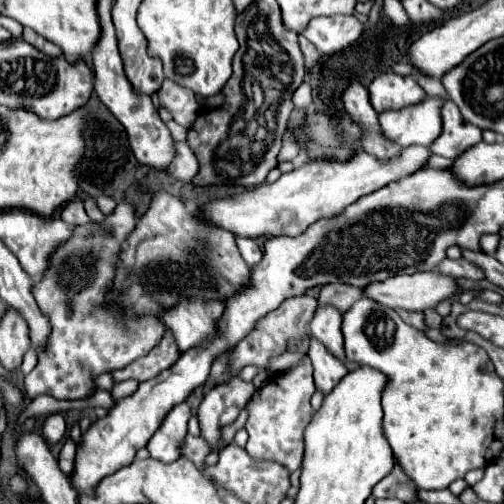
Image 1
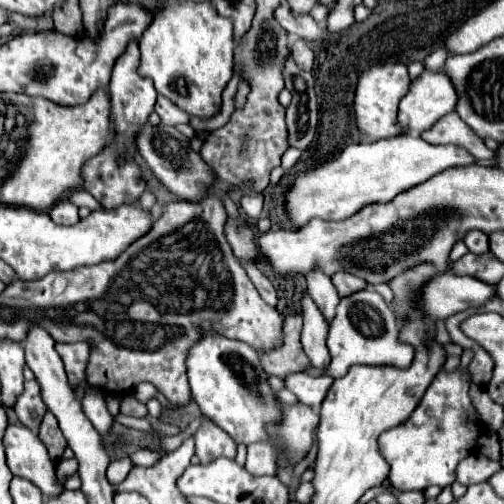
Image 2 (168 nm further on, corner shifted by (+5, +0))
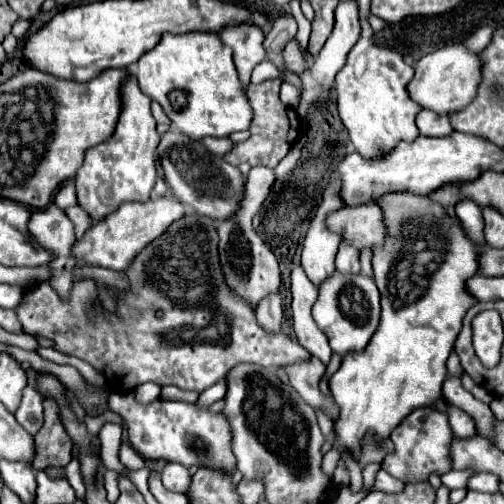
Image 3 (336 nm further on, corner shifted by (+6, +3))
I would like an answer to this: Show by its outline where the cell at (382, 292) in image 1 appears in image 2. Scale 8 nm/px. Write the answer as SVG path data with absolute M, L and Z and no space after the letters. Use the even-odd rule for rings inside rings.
M444 273L434 277L422 293L420 307L430 319L448 319L470 307L478 309L496 297L496 287L480 283L474 277Z

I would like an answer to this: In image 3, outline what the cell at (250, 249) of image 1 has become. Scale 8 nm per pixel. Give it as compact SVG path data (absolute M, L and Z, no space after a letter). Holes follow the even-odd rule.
M269 294L261 300L261 318L259 324L267 330L277 332L281 326L281 318L283 318L283 304L281 304L281 296L279 294Z

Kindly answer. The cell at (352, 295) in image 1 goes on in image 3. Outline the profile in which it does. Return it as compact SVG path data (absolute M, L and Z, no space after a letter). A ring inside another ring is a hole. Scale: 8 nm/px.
M341 244L337 260L335 260L335 266L337 266L337 272L357 274L361 270L361 266L359 266L359 252L355 248L351 248L351 246Z

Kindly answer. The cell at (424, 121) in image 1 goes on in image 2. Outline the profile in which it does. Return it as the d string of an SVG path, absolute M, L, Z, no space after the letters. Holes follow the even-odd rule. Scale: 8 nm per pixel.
M424 69L412 83L408 93L402 97L400 101L400 111L398 111L398 123L408 129L408 133L420 135L422 131L430 129L440 117L444 117L446 113L452 113L456 109L458 103L458 93L454 89L452 79L448 77L448 73L444 69L440 71L428 71Z

